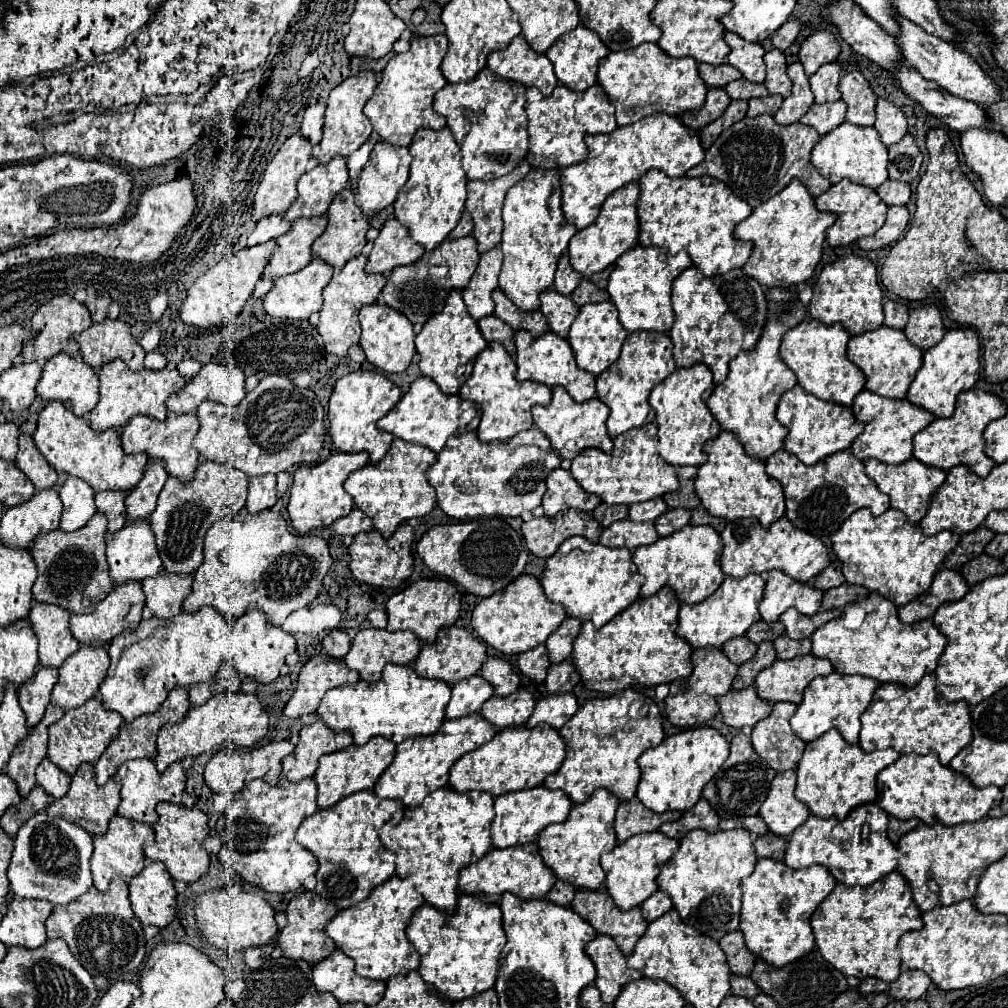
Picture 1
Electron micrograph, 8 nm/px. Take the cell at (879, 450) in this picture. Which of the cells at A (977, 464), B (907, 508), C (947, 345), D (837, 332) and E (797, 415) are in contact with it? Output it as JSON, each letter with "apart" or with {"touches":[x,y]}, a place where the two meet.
{"A":{"touches":[917,433]},"B":{"touches":[886,462]},"C":{"touches":[920,407]},"D":{"touches":[854,397]},"E":{"touches":[858,421]}}

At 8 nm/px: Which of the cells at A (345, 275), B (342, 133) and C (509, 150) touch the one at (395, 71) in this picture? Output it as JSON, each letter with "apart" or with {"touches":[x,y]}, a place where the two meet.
{"A":"apart","B":{"touches":[366,104]},"C":{"touches":[434,109]}}

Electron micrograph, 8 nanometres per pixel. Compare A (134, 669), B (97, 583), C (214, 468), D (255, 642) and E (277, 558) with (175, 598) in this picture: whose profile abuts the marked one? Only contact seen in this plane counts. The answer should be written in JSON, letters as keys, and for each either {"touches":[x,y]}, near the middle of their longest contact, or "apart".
{"A":{"touches":[167,618]},"B":"apart","C":{"touches":[176,573]},"D":"apart","E":{"touches":[190,593]}}

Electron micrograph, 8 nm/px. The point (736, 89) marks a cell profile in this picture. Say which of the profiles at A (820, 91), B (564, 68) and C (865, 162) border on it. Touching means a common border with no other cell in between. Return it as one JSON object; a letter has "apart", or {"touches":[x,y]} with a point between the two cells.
{"A":"apart","B":"apart","C":"apart"}

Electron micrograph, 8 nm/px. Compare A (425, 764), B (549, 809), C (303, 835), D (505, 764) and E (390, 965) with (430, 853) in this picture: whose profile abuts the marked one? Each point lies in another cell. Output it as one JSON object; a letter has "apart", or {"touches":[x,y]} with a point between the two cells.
{"A":{"touches":[426,796]},"B":{"touches":[490,823]},"C":{"touches":[391,825]},"D":{"touches":[471,790]},"E":{"touches":[413,886]}}

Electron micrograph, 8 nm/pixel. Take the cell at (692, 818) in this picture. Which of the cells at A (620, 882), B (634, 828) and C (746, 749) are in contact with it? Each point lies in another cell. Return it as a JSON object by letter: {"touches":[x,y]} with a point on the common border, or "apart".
{"A":{"touches":[668,835]},"B":{"touches":[670,821]},"C":{"touches":[711,806]}}

